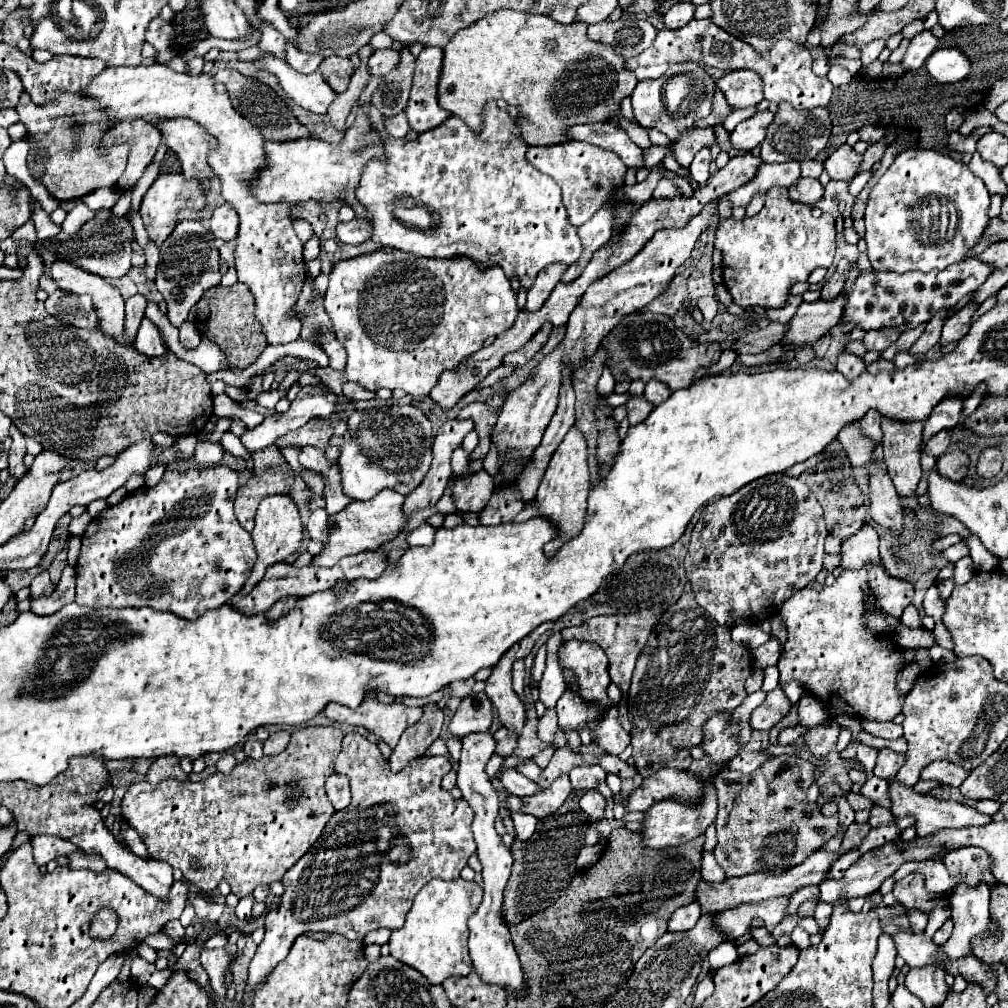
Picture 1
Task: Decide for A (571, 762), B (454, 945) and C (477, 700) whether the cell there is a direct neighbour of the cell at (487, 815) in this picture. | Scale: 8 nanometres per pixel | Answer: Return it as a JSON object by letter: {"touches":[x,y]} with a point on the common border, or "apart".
{"A":"apart","B":{"touches":[468,929]},"C":{"touches":[474,732]}}

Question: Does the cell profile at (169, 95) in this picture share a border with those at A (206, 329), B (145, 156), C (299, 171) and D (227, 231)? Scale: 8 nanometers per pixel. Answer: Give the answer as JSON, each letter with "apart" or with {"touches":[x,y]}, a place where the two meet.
{"A":{"touches":[254,311]},"B":{"touches":[135,118]},"C":{"touches":[256,174]},"D":{"touches":[237,217]}}

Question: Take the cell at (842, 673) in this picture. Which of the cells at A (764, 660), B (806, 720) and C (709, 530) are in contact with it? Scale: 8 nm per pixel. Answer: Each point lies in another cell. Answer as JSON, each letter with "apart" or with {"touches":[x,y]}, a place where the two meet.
{"A":{"touches":[779,656]},"B":{"touches":[819,701]},"C":{"touches":[796,593]}}

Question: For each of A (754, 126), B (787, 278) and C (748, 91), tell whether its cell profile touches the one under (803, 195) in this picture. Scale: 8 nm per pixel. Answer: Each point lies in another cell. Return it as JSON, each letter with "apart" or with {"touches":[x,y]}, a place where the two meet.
{"A":"apart","B":{"touches":[795,200]},"C":"apart"}

